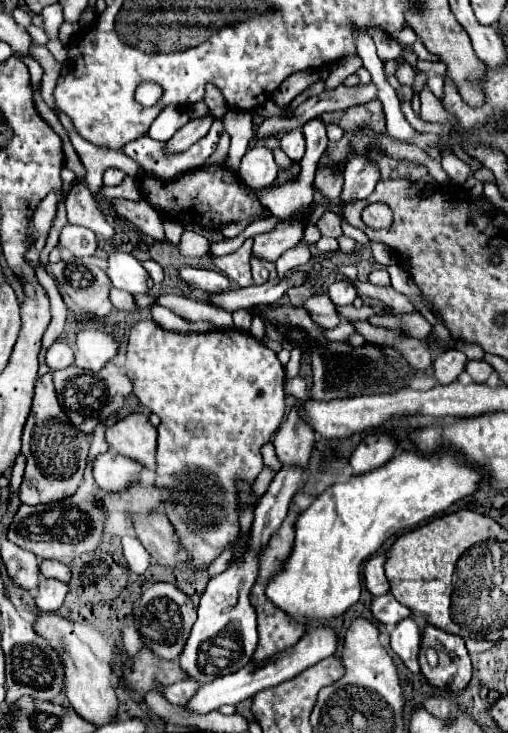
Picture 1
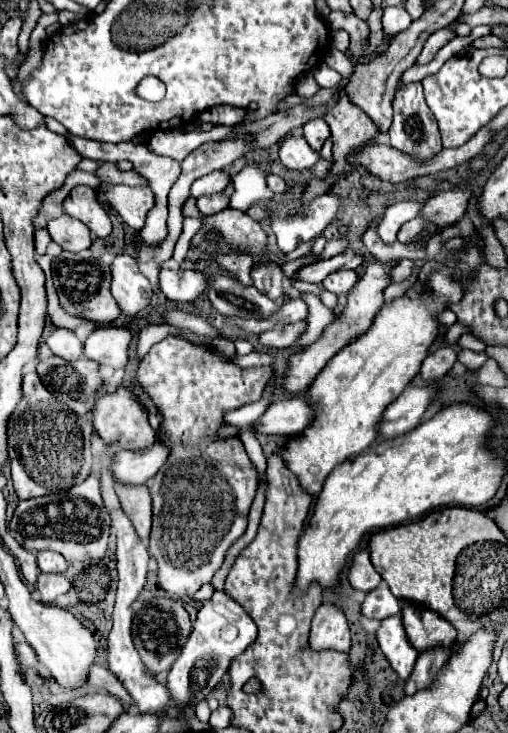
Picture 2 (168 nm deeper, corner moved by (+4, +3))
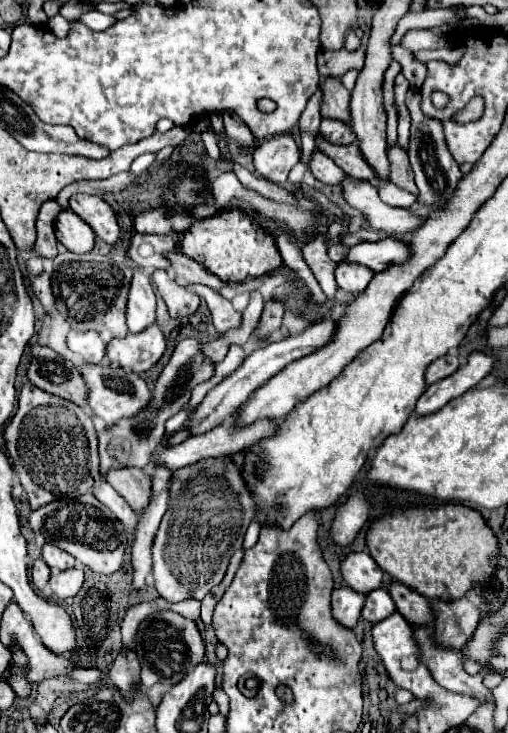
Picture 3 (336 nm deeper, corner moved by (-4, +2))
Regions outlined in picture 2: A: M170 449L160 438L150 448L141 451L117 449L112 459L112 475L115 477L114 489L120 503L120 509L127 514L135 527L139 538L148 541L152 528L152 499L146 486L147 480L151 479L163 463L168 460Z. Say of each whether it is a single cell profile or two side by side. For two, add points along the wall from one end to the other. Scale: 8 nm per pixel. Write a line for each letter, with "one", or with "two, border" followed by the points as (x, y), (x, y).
A: two, border (115, 481), (118, 480), (122, 483), (133, 485), (145, 484)

